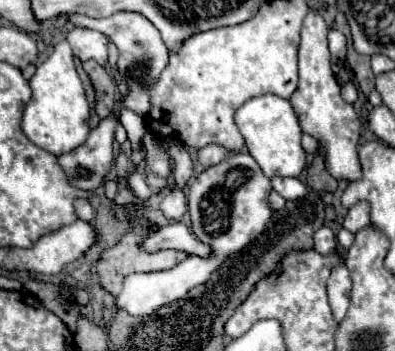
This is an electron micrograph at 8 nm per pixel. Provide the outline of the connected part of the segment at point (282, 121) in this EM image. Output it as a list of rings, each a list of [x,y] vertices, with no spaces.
[[[271,93],[253,97],[243,107],[239,107],[239,111],[235,113],[235,123],[245,137],[249,155],[259,163],[267,177],[299,177],[307,163],[307,153],[301,147],[303,131],[299,127],[299,119],[287,99]]]

